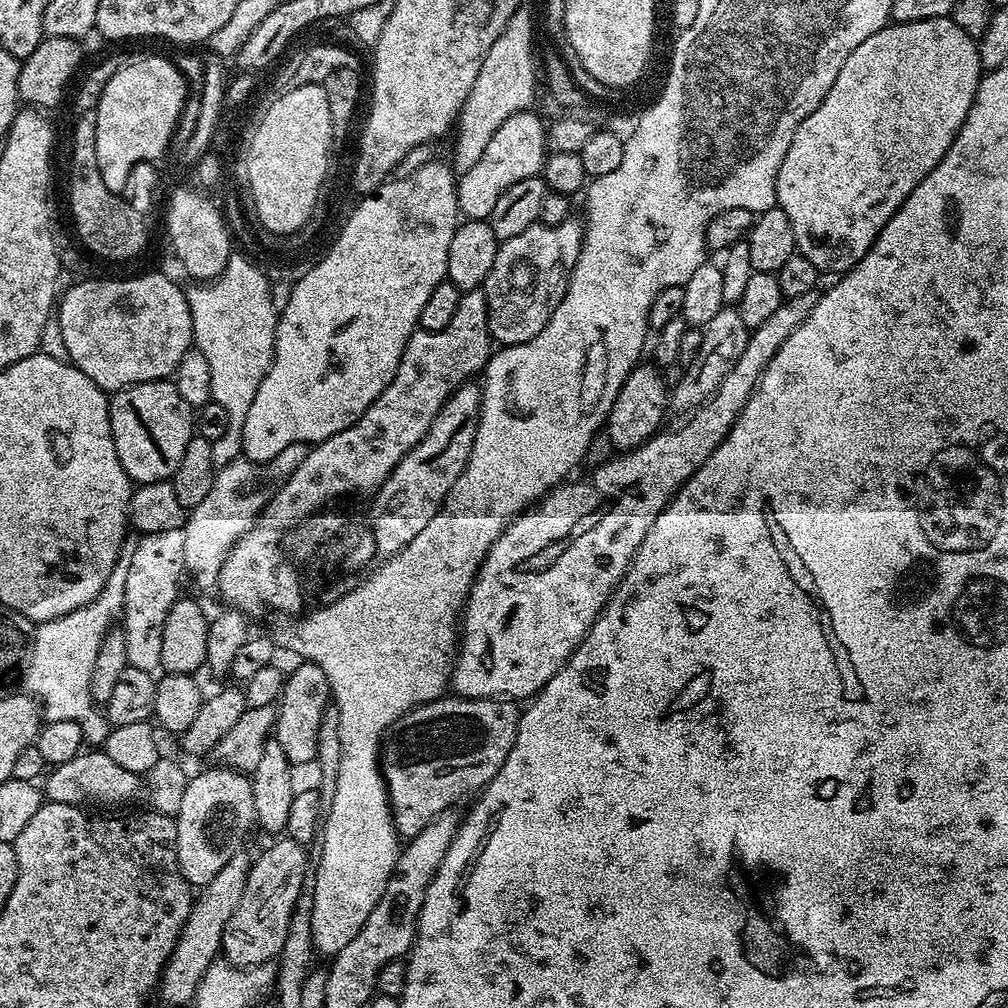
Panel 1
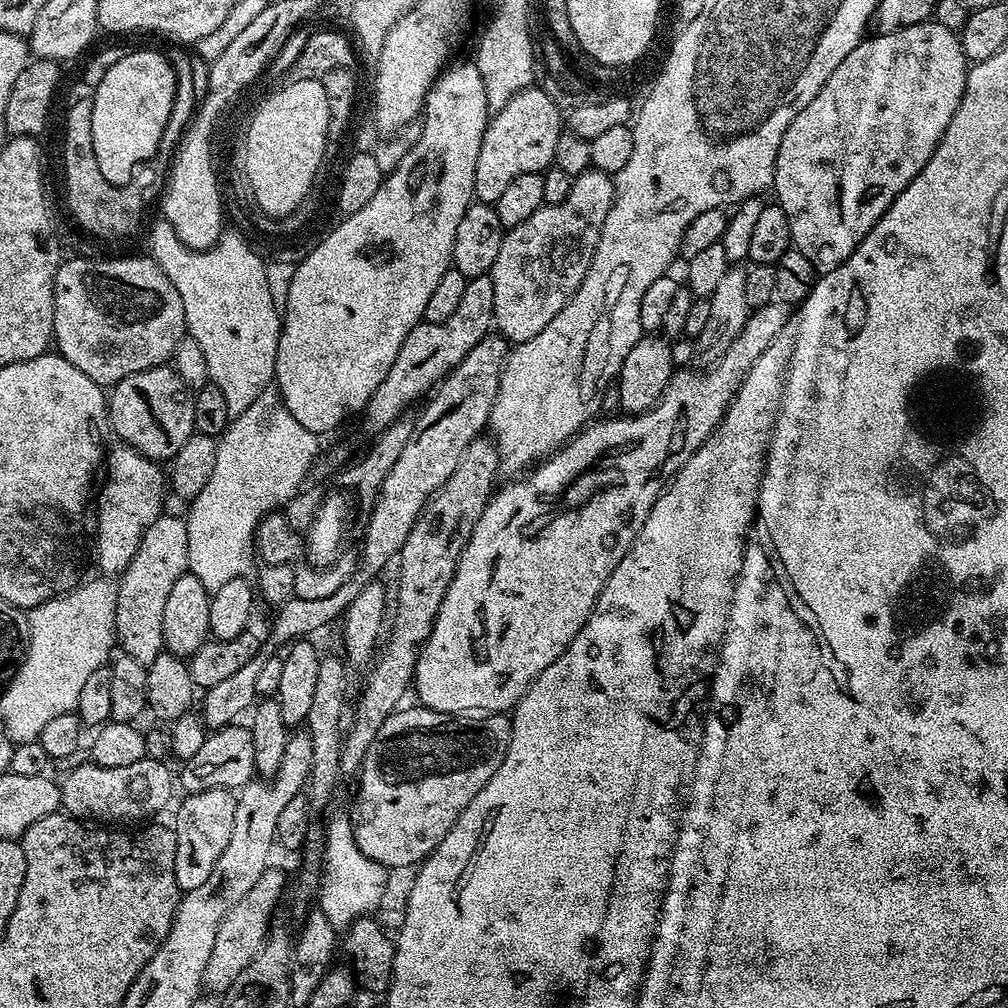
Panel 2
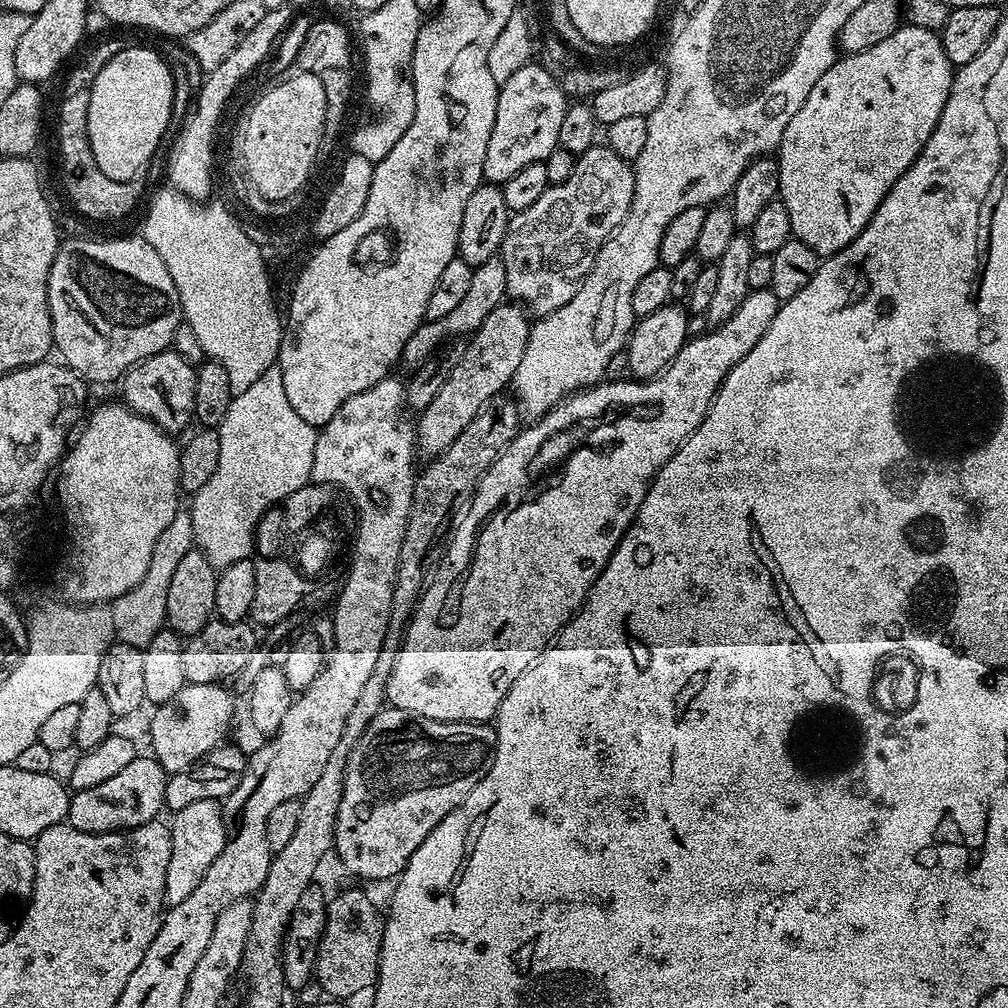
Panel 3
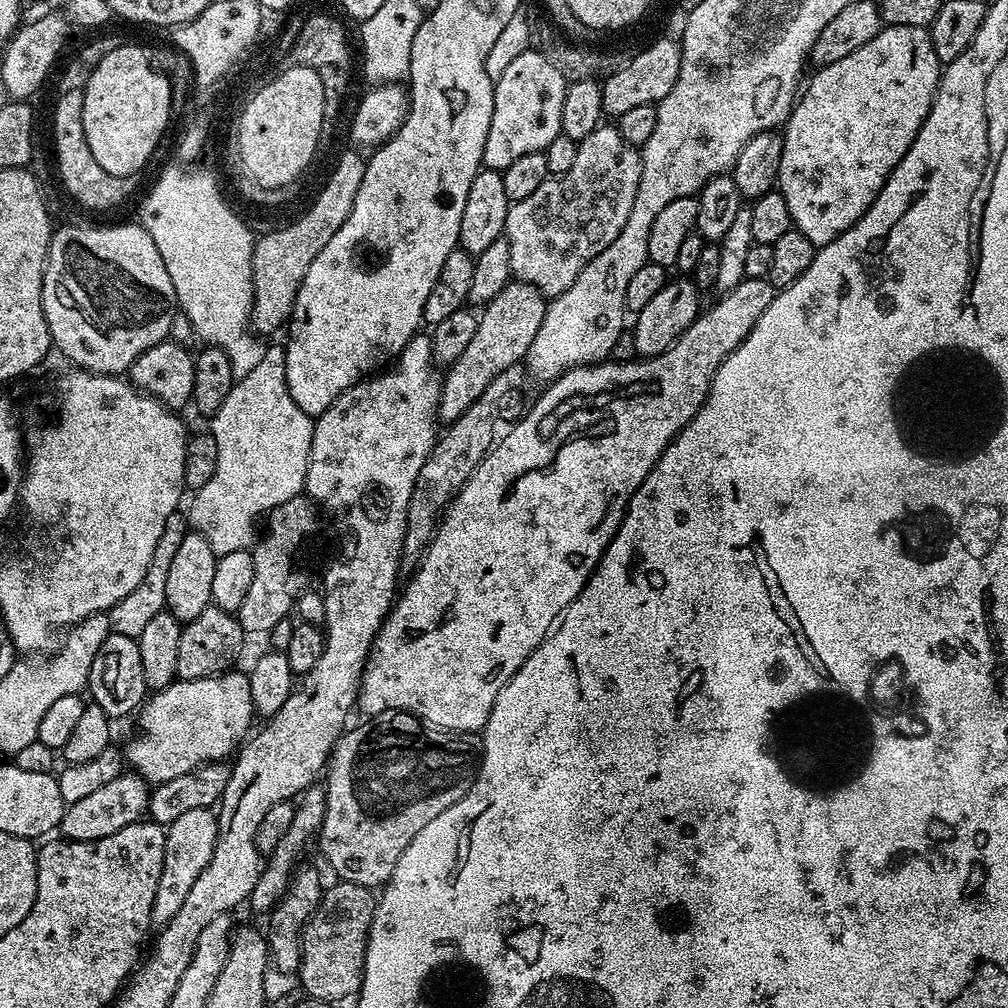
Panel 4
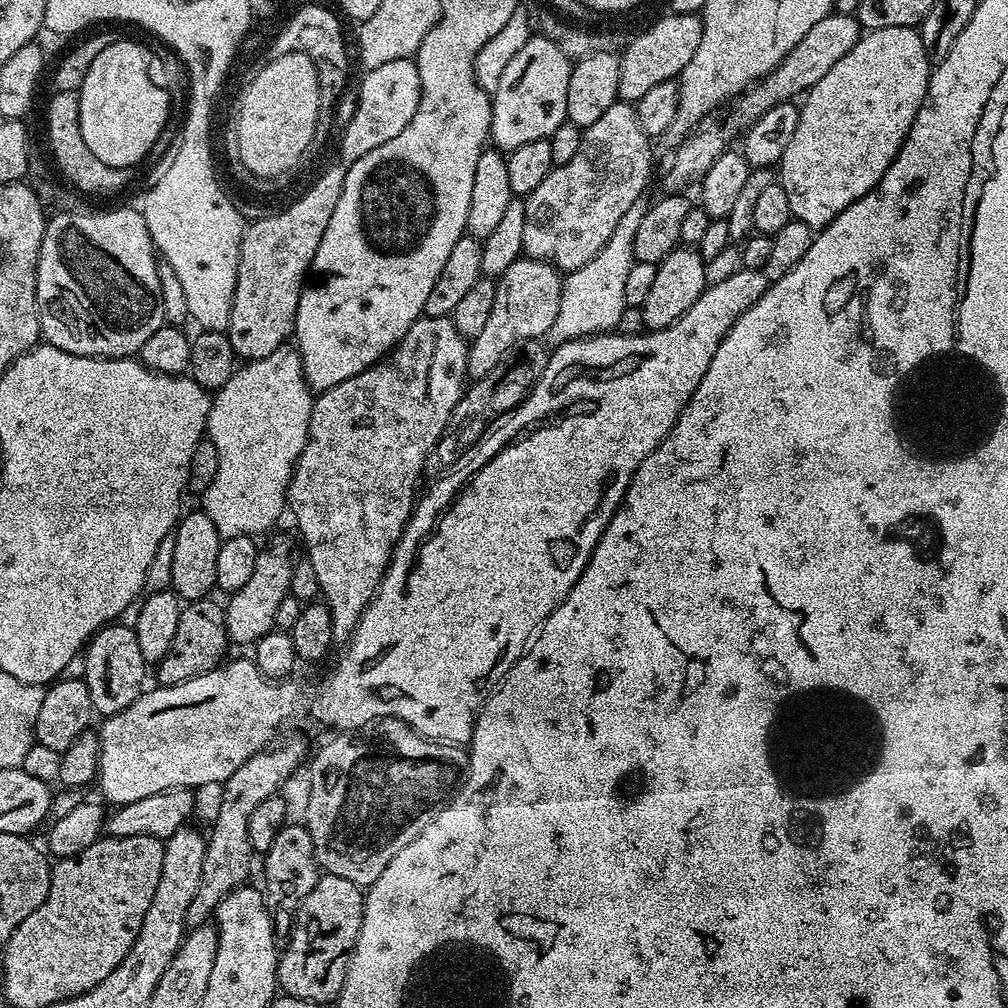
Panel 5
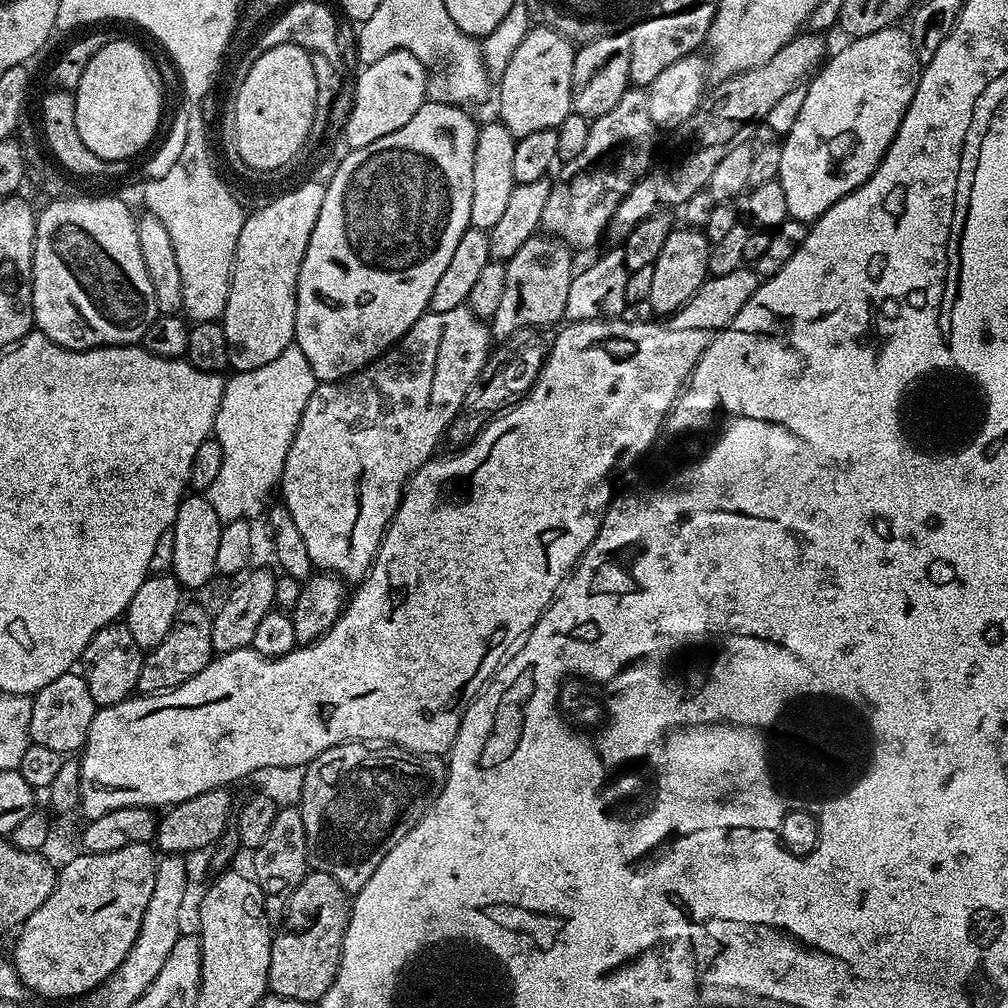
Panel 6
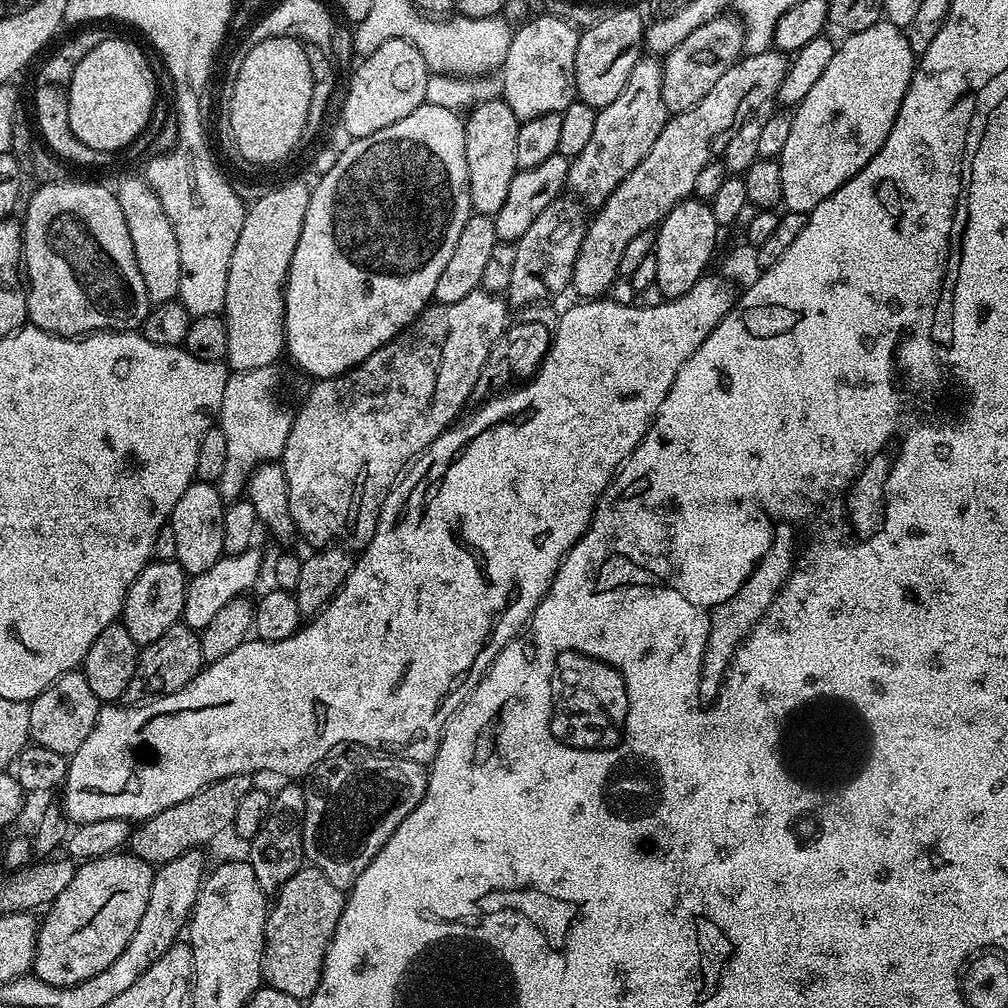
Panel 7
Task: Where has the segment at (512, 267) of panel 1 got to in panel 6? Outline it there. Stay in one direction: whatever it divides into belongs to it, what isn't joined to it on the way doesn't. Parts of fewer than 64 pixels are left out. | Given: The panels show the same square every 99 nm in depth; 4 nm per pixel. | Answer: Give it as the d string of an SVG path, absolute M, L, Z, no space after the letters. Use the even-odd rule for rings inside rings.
M629 87L618 106L614 106L610 114L602 114L591 121L591 126L586 146L582 146L582 154L559 165L560 173L558 168L540 218L543 231L572 250L592 248L600 239L605 239L614 210L618 210L618 202L626 198L628 191L648 171L654 160L654 125L648 119L643 87Z

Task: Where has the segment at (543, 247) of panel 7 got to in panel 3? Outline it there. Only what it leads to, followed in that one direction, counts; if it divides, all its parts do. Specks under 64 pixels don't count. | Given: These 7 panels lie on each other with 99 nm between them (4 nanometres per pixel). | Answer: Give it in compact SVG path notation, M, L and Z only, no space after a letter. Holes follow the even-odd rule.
M515 302L502 303L486 314L486 322L471 333L469 340L472 341L465 346L460 361L448 368L446 382L442 382L442 390L434 394L434 402L419 413L420 424L418 420L415 430L423 455L425 452L426 457L435 458L447 450L450 442L470 426L480 407L491 396L501 395L513 383L518 362L522 362L522 354L526 354L529 327L529 313Z

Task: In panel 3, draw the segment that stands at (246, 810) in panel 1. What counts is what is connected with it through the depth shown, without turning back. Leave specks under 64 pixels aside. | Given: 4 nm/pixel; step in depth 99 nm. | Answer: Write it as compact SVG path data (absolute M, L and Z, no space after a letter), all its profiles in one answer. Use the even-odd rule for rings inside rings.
M203 800L186 806L186 810L175 813L171 817L172 849L170 850L170 866L166 869L165 901L169 905L177 904L186 899L202 882L206 870L222 854L222 846L226 839L224 830L224 809L221 801Z

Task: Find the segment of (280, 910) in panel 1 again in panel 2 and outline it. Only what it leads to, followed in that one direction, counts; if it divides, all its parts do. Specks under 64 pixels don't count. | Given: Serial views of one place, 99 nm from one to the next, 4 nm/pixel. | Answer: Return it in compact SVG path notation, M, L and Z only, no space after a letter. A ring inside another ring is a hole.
M270 866L254 882L253 888L232 907L230 914L222 918L222 926L218 926L218 935L214 938L214 951L210 954L210 962L206 962L206 974L204 975L204 988L210 990L213 988L216 994L222 994L250 966L254 954L264 948L264 941L268 938L268 933L273 927L272 915L276 912L276 907L280 904L280 899L284 896L284 876L276 869L276 866Z

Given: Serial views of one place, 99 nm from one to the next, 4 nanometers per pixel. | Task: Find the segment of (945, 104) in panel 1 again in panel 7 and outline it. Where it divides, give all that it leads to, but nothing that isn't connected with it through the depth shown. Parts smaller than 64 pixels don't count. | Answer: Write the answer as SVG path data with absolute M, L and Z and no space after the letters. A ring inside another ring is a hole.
M881 18L874 26L849 32L843 38L845 40L839 41L834 58L830 58L830 66L822 70L822 78L810 86L810 94L796 105L790 135L786 137L786 146L782 146L782 154L778 158L782 170L782 204L790 212L811 212L818 202L854 178L854 174L858 174L858 170L862 170L866 162L882 150L916 72L918 56L910 50L905 29L888 19Z

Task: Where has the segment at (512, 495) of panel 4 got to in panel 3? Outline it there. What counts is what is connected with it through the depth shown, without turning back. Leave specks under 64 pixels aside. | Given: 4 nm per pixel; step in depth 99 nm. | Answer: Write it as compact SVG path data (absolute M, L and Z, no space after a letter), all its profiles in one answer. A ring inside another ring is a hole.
M753 288L742 302L742 306L738 306L738 310L734 310L734 314L726 318L726 322L708 330L712 332L704 332L701 336L693 335L689 338L667 368L651 380L635 378L610 380L608 378L592 387L581 388L571 393L563 402L556 404L531 426L517 431L510 443L504 447L499 458L488 467L488 472L476 485L476 490L470 497L472 505L469 506L468 513L461 518L460 525L456 529L455 527L451 529L452 541L444 552L444 561L436 572L436 580L427 581L420 601L416 603L416 610L408 621L408 627L404 629L404 639L396 655L394 670L388 679L392 683L392 695L387 699L391 707L399 708L401 713L411 714L421 720L445 720L459 724L488 722L495 717L502 698L506 698L506 690L510 690L510 686L514 686L518 677L550 647L556 637L564 631L564 625L584 605L585 600L588 599L588 591L592 589L592 583L608 565L608 560L614 554L618 542L624 537L624 531L632 525L632 519L642 506L648 487L652 485L652 479L656 477L658 470L662 470L662 466L666 466L666 462L670 462L670 458L674 458L682 442L686 442L686 438L690 438L690 434L698 430L702 418L706 418L708 408L716 397L716 391L727 378L728 371L738 366L738 362L742 362L742 358L746 358L746 354L750 354L750 350L758 346L762 334L766 334L770 322L774 322L781 303L782 301L772 293L771 288Z

